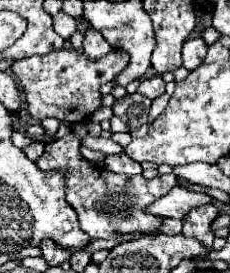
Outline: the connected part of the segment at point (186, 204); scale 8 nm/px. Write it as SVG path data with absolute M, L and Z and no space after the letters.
M173 187L165 197L153 201L145 211L163 219L165 217L183 219L185 211L189 211L189 207L195 207L197 203L213 203L213 199L203 193L193 193L183 187Z

